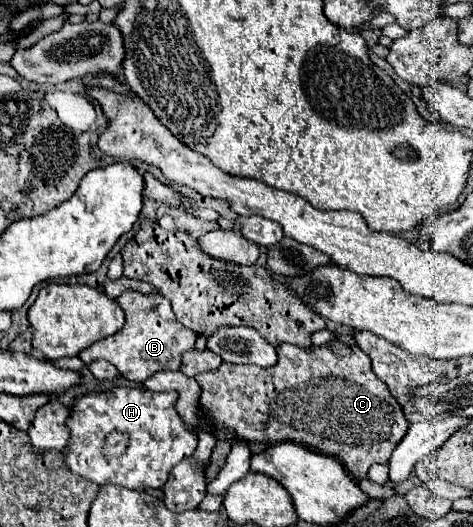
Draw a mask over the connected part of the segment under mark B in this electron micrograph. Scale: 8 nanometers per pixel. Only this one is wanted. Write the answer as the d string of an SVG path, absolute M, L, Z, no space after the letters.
M126 290L122 292L116 302L126 314L126 324L120 332L114 336L108 336L100 340L98 344L88 346L86 350L80 352L80 358L84 364L90 364L94 360L108 360L112 362L120 374L136 384L142 384L150 376L162 370L178 370L182 362L182 354L186 350L194 348L196 334L192 330L186 330L174 316L170 302L164 296L158 294L142 294L136 290Z

